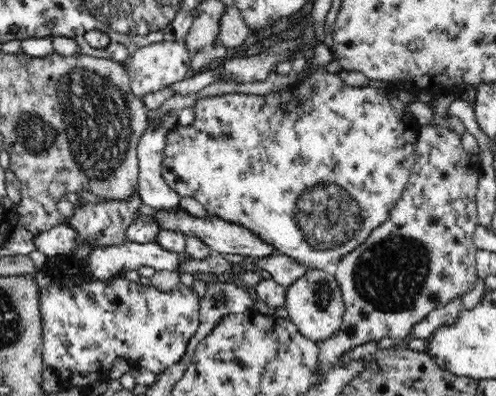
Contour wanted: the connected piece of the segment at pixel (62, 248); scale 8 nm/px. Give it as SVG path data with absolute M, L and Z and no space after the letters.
M61 223L58 227L34 236L37 251L49 257L59 257L72 253L78 245L75 229Z

